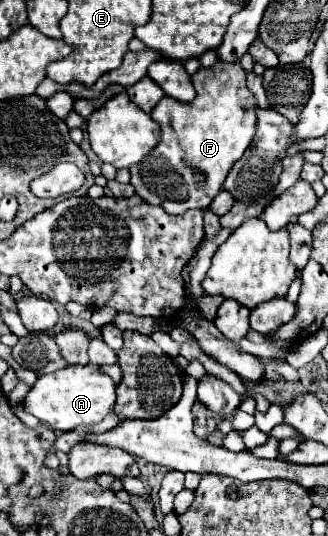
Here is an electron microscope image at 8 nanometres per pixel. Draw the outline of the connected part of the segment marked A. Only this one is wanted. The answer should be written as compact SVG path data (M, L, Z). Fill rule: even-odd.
M68 365L60 371L40 375L24 399L24 409L54 431L72 431L78 425L100 423L114 407L116 383L98 365Z

